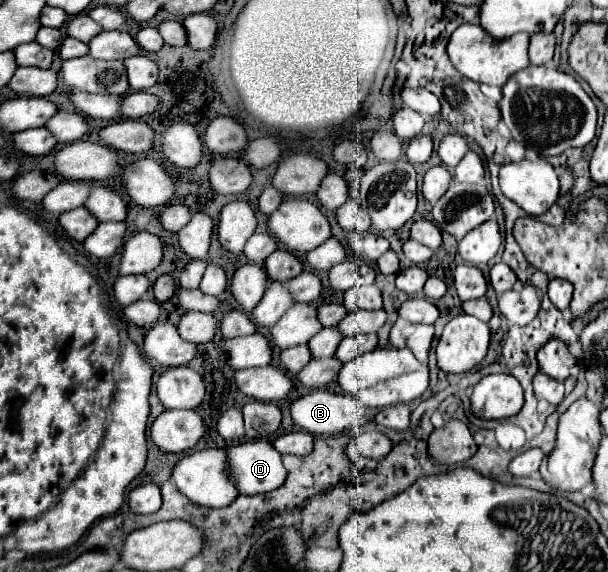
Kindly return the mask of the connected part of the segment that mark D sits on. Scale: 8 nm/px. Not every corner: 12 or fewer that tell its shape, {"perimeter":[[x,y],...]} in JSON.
{"perimeter":[[267,440],[227,448],[239,494],[279,488],[287,470]]}

